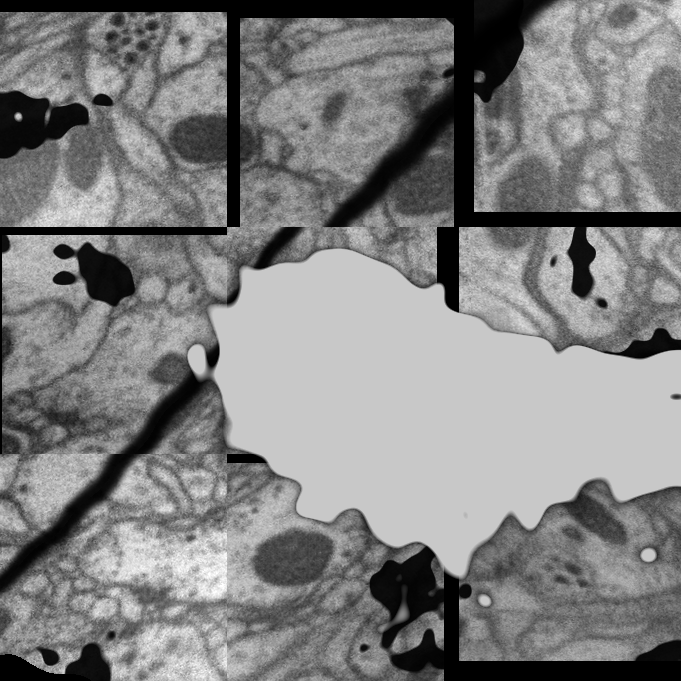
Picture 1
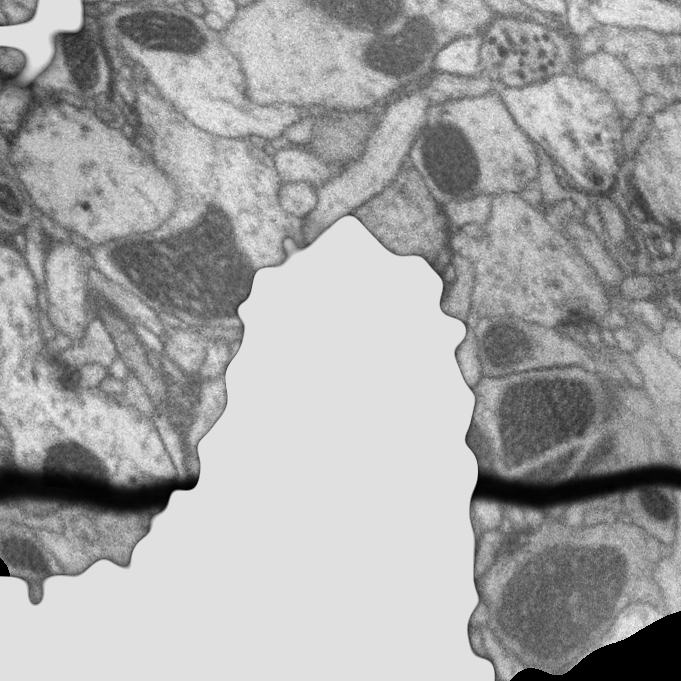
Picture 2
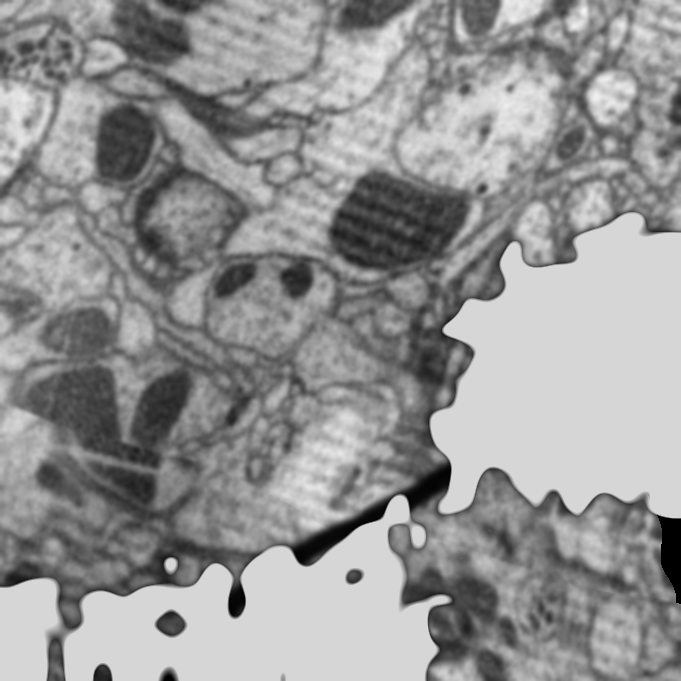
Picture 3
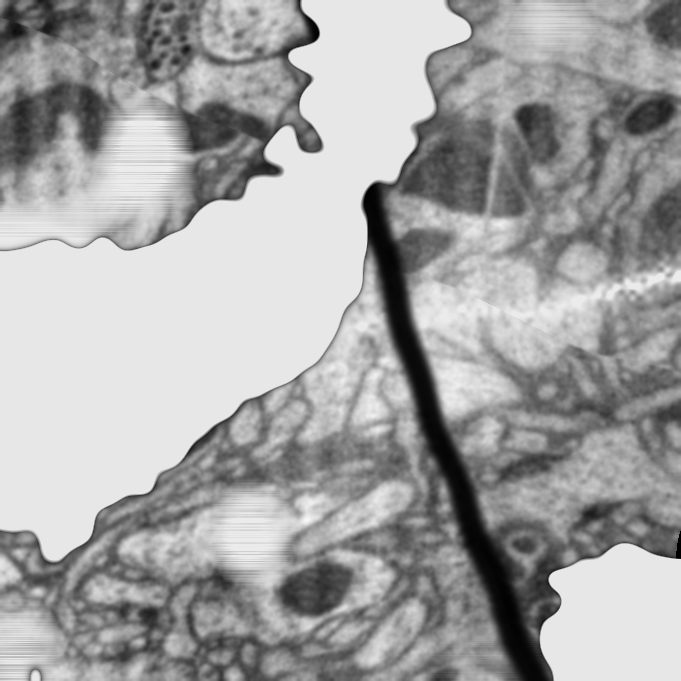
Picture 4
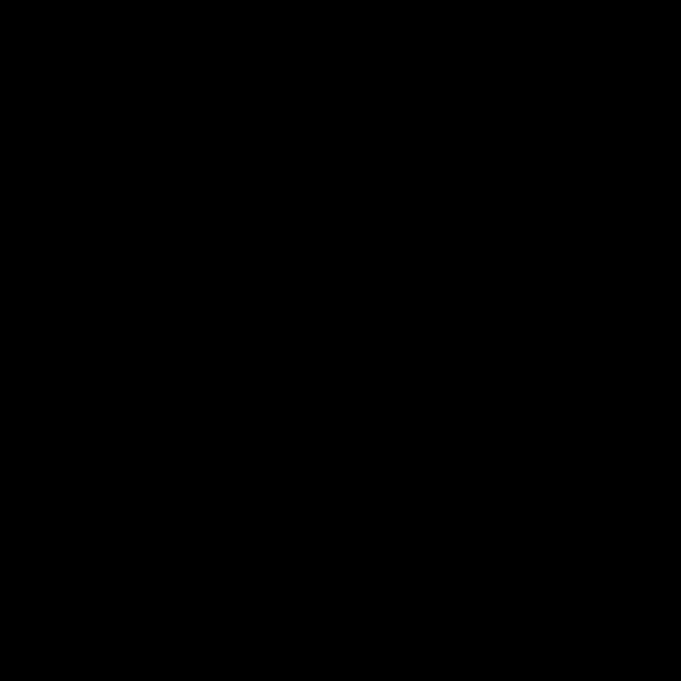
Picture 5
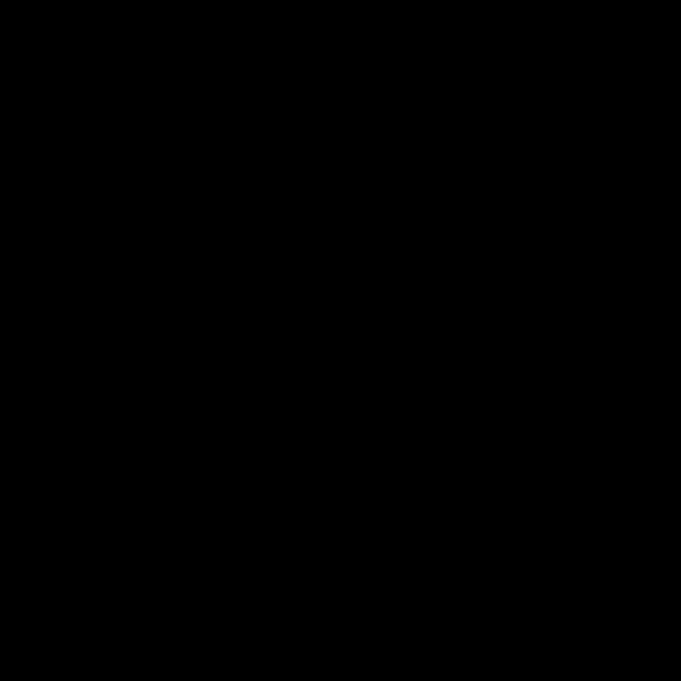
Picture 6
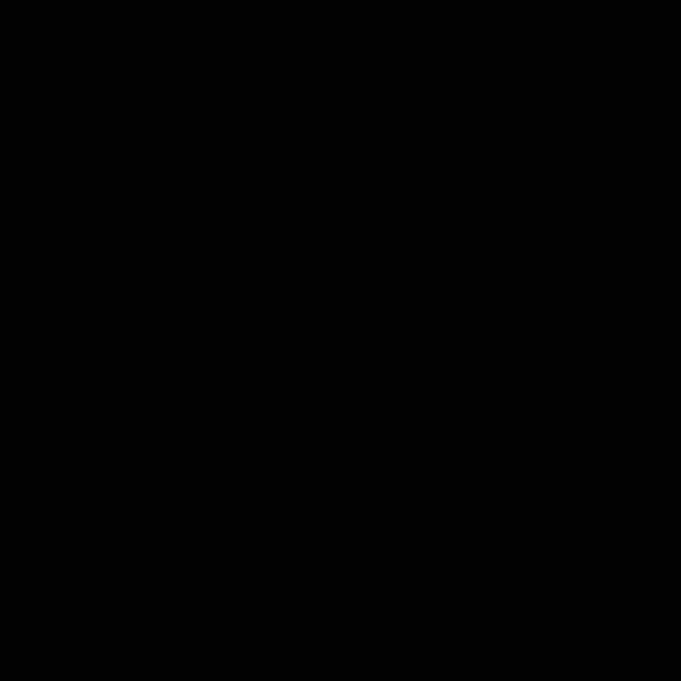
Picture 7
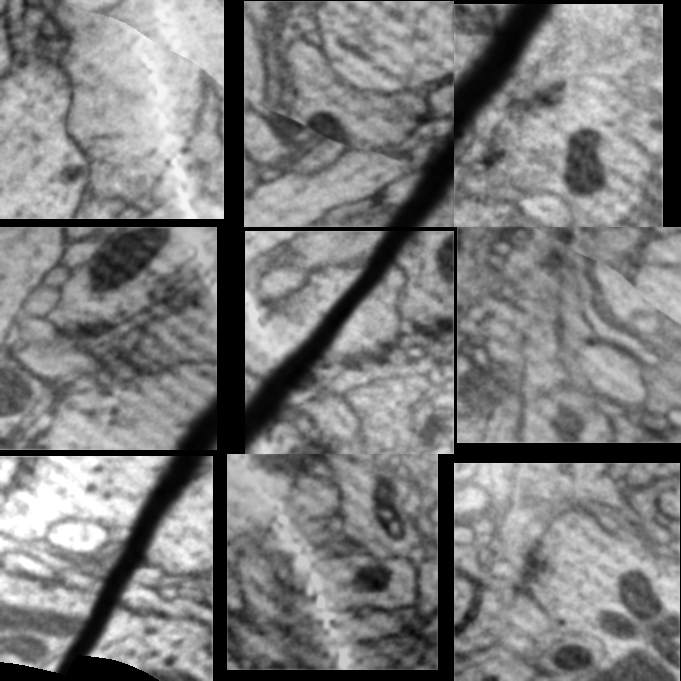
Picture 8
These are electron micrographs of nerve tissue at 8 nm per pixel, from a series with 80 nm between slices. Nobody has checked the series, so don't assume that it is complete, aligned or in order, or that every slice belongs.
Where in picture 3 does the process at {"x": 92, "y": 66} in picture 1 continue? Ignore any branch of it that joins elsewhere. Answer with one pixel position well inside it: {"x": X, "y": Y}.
{"x": 104, "y": 55}

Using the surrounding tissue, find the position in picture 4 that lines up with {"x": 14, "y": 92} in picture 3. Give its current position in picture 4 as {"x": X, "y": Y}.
{"x": 214, "y": 19}

